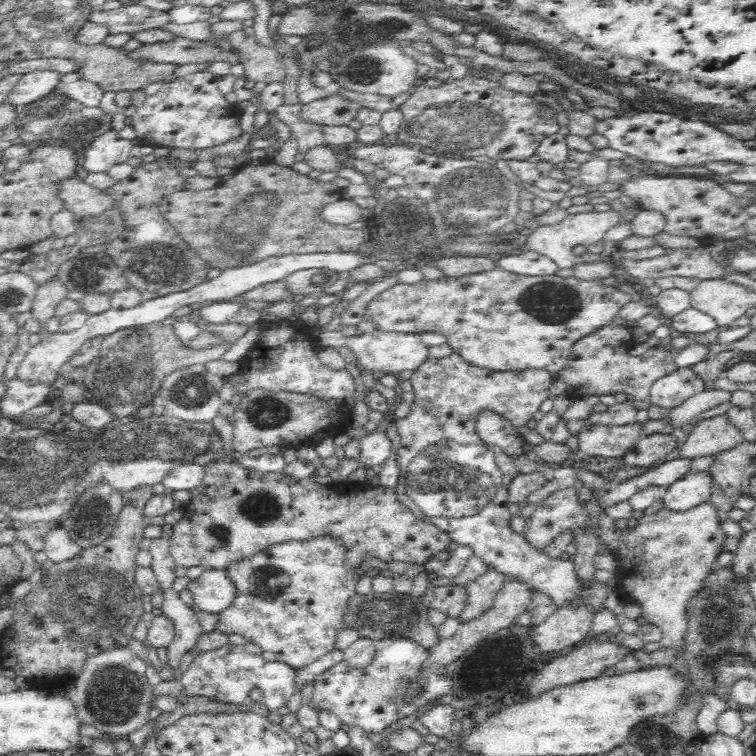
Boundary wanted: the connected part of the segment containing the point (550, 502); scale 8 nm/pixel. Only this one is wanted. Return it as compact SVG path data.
M577 487L566 490L558 490L550 494L547 499L529 516L523 530L523 537L527 543L537 552L544 553L544 548L556 538L560 531L565 528L575 528L581 523L583 516L583 505L578 501Z

